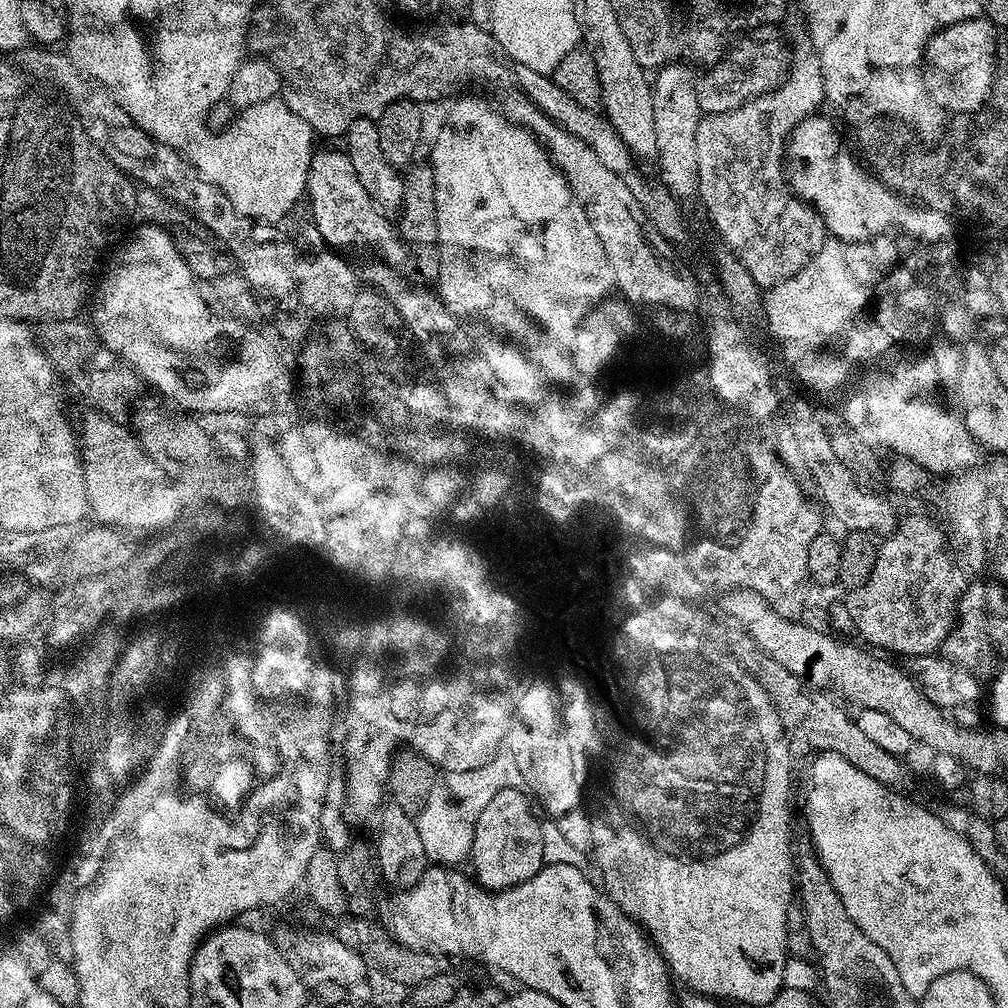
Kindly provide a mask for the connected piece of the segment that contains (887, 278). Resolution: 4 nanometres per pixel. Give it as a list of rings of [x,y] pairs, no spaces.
[[[891,235],[876,236],[870,242],[872,249],[872,263],[877,269],[888,272],[893,267],[893,272],[884,276],[884,281],[879,281],[878,288],[884,291],[884,297],[879,300],[874,308],[876,325],[881,328],[897,345],[920,344],[923,340],[931,341],[932,327],[938,324],[938,304],[932,301],[932,292],[923,284],[921,277],[915,272],[908,272],[899,267],[898,246]]]

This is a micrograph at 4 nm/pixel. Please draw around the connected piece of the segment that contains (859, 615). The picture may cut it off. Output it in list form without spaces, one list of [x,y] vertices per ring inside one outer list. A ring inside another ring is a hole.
[[[912,512],[905,520],[903,517],[896,529],[879,541],[870,578],[842,600],[849,610],[851,627],[866,643],[900,656],[919,658],[943,649],[966,587],[961,561],[950,547],[949,533],[933,516]]]

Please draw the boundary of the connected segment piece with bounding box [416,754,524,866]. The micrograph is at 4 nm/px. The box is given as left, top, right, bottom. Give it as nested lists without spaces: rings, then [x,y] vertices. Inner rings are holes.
[[[498,754],[486,762],[486,766],[478,766],[478,770],[445,771],[442,776],[444,800],[427,800],[424,809],[416,816],[418,835],[422,837],[422,847],[426,849],[429,861],[436,866],[460,866],[463,860],[465,863],[472,855],[474,826],[478,826],[482,810],[486,810],[498,790],[520,788],[523,784],[524,775],[518,770],[518,762],[507,754]]]

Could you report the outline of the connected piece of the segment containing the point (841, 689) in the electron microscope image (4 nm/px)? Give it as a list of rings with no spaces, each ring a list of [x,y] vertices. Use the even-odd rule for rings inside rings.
[[[733,588],[725,591],[723,596],[723,615],[728,620],[740,622],[765,654],[774,658],[779,665],[786,666],[792,674],[803,678],[813,688],[827,690],[841,701],[849,700],[852,704],[858,704],[861,709],[869,708],[888,714],[910,734],[917,745],[925,744],[932,748],[933,753],[950,754],[950,758],[958,758],[958,762],[962,762],[965,769],[973,773],[992,774],[1001,767],[1000,755],[996,753],[996,741],[991,735],[980,732],[984,730],[957,724],[926,699],[913,677],[911,680],[890,661],[871,660],[866,653],[855,652],[850,645],[843,644],[808,624],[800,624],[804,622],[782,618],[764,598],[754,594],[752,590]]]

